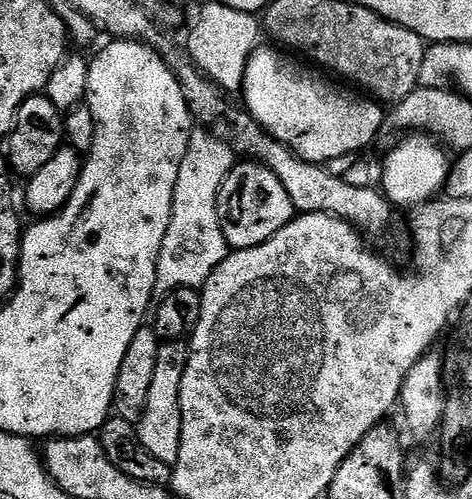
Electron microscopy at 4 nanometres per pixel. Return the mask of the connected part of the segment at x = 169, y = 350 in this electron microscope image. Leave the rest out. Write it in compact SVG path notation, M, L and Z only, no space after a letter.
M166 342L159 349L159 358L155 361L155 374L151 381L151 394L147 396L147 405L141 418L141 422L136 424L135 434L138 443L151 457L155 457L163 463L170 465L176 463L179 457L179 445L181 444L181 434L183 433L183 413L181 412L181 386L183 385L183 373L187 369L189 360L189 348L184 342Z

